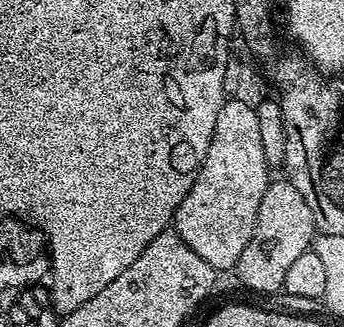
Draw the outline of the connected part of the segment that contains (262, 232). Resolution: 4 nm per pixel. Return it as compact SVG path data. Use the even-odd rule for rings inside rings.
M287 179L270 180L267 191L263 191L263 200L259 202L259 215L255 219L251 243L243 247L243 255L239 255L235 274L253 293L278 292L294 260L310 252L314 241L315 226L311 207L307 207L307 199L303 199L303 195L299 195L299 191L295 191Z

